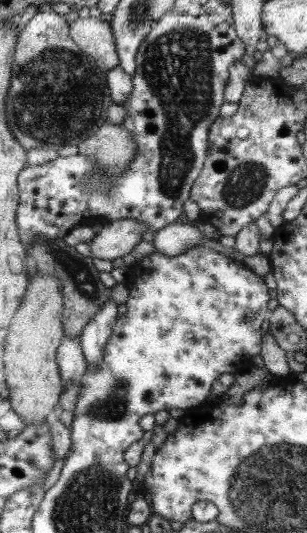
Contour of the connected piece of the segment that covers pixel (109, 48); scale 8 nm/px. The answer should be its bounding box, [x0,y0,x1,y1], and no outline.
[69,17,119,72]

